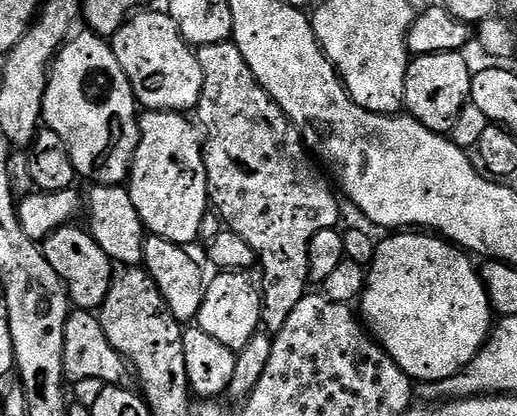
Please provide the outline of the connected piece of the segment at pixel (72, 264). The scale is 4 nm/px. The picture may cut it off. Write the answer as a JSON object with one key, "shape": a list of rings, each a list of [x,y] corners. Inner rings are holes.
{"shape":[[[80,225],[60,227],[47,235],[42,240],[42,250],[46,261],[54,265],[54,273],[62,277],[71,306],[81,311],[95,312],[106,301],[106,293],[110,293],[114,264],[110,257],[106,257],[106,253],[102,253],[102,245],[94,241],[92,232],[83,226],[76,226]]]}

